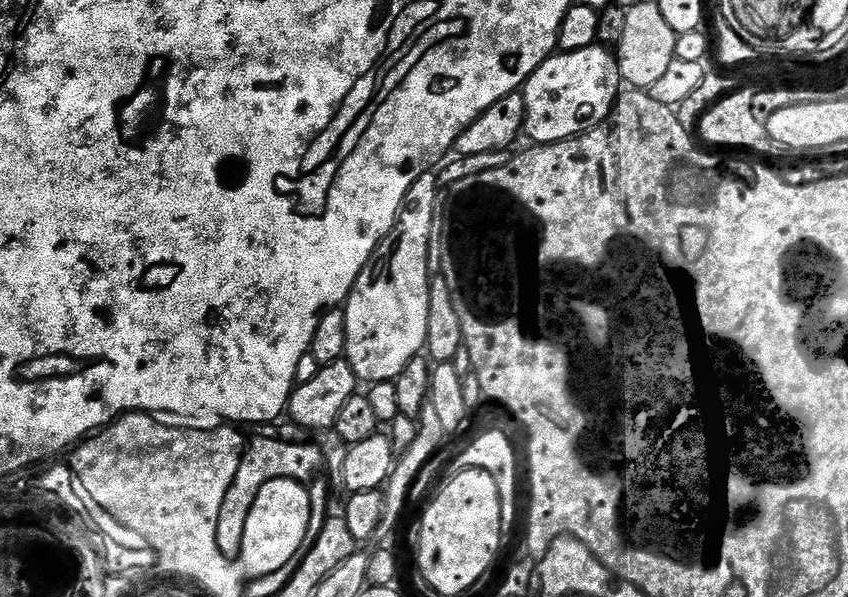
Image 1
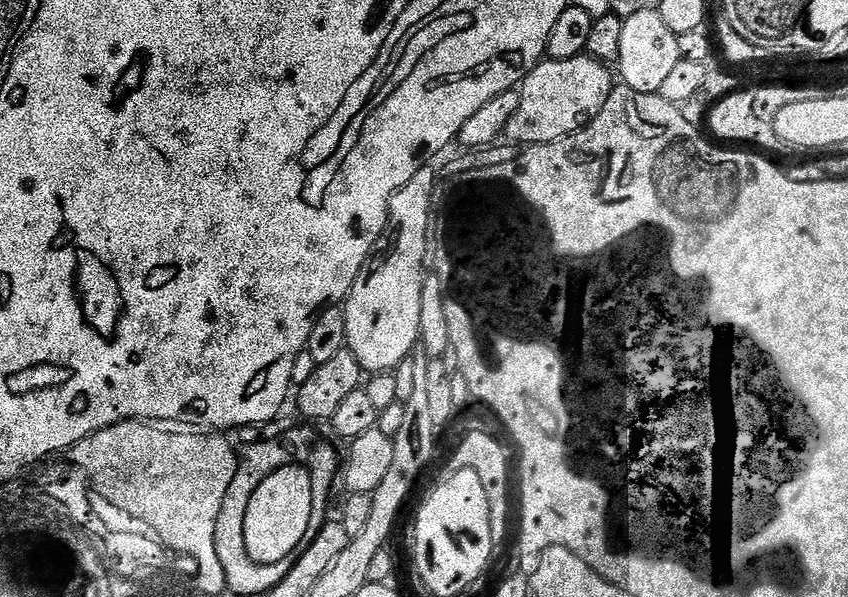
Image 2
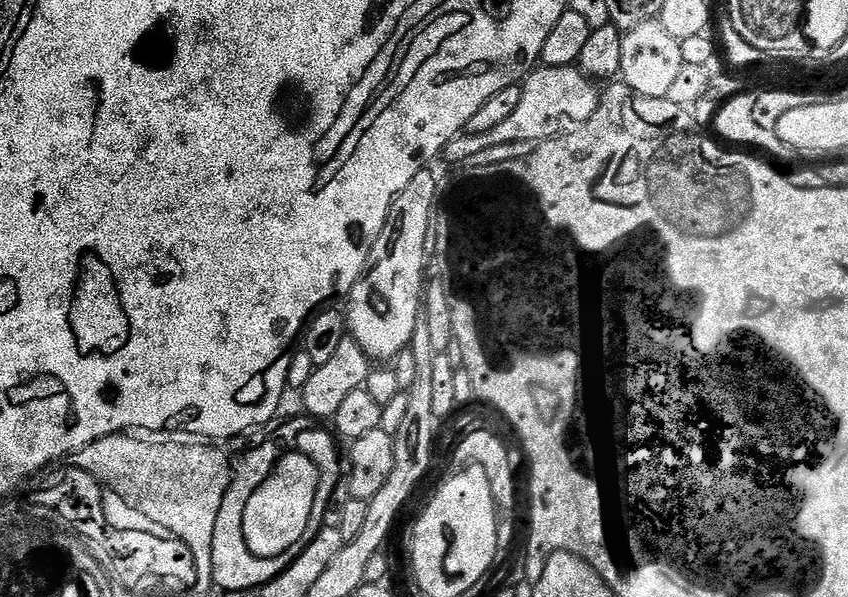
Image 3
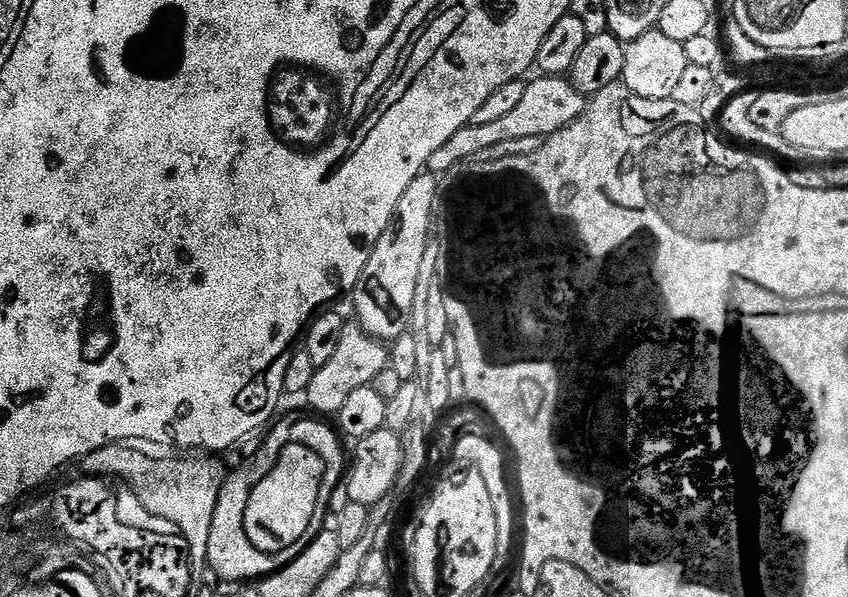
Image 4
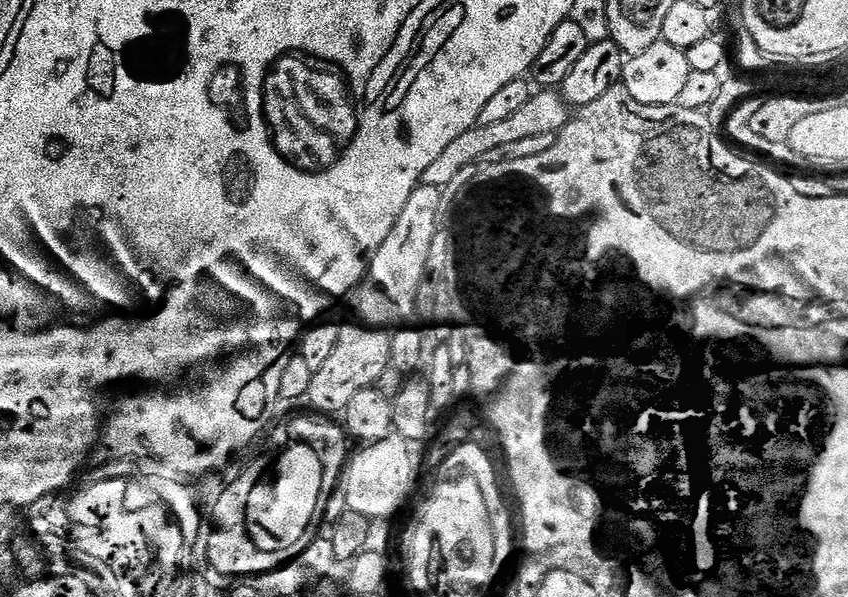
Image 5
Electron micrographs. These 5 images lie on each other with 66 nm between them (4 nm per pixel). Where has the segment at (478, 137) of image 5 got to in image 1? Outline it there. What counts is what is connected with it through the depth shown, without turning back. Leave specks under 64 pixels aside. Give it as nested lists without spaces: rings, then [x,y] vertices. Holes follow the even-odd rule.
[[[597,42],[573,52],[557,51],[534,70],[534,74],[527,80],[522,89],[522,95],[526,102],[526,114],[524,115],[523,135],[529,136],[533,145],[557,144],[563,140],[569,140],[575,136],[580,136],[595,128],[598,124],[603,124],[608,115],[612,113],[612,107],[616,105],[616,98],[622,91],[622,81],[620,79],[620,61],[615,55],[612,56],[605,45]]]

